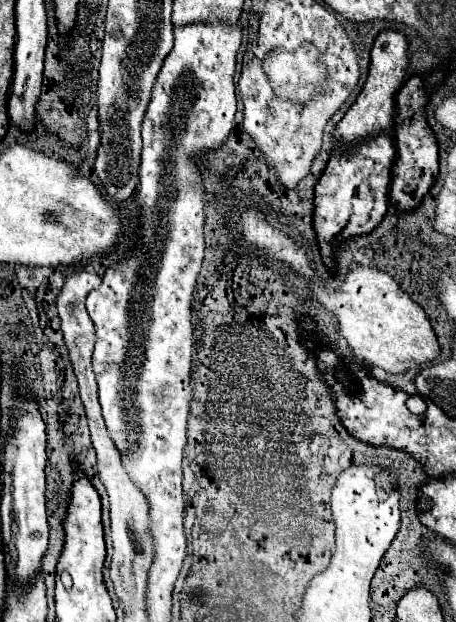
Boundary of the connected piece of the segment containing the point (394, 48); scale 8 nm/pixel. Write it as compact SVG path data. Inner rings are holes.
M396 30L380 32L372 46L372 66L370 66L368 80L366 80L360 96L356 98L352 108L346 112L346 116L340 120L340 124L334 132L334 140L340 146L350 146L350 144L358 142L360 138L368 138L378 132L392 132L394 114L396 114L396 108L394 108L396 94L398 94L400 86L404 84L406 70L408 70L408 38Z

